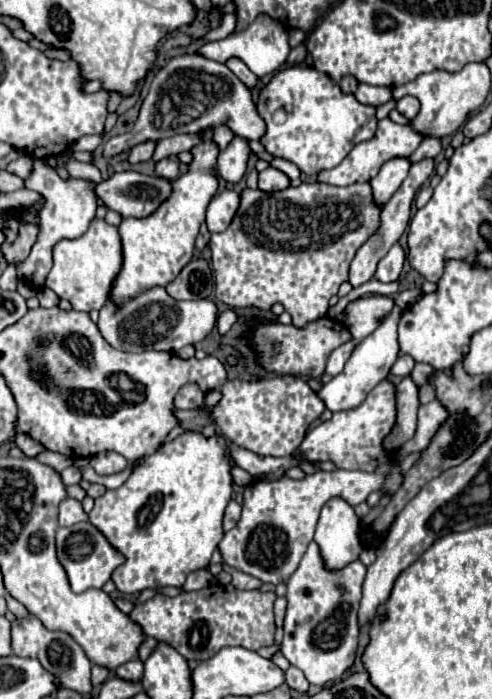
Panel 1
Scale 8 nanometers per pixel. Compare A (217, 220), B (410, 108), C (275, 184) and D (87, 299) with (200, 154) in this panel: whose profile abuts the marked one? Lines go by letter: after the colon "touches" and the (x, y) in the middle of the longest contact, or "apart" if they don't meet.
A: touches (206, 207)
B: apart
C: apart
D: touches (121, 264)

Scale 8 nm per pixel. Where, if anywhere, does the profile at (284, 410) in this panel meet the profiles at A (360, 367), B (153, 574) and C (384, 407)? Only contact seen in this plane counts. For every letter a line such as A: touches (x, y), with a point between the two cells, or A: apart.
A: touches (321, 400)
B: touches (224, 437)
C: touches (302, 441)

